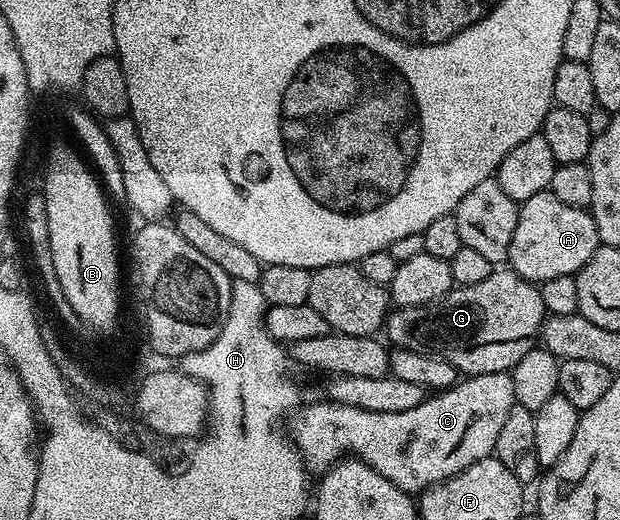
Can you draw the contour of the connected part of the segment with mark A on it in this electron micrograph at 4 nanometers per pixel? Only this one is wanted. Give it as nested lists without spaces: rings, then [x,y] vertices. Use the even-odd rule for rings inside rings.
[[[546,191],[520,202],[507,265],[520,277],[534,283],[559,279],[559,275],[572,277],[601,246],[601,236],[595,227],[592,212],[571,207],[551,191]]]

